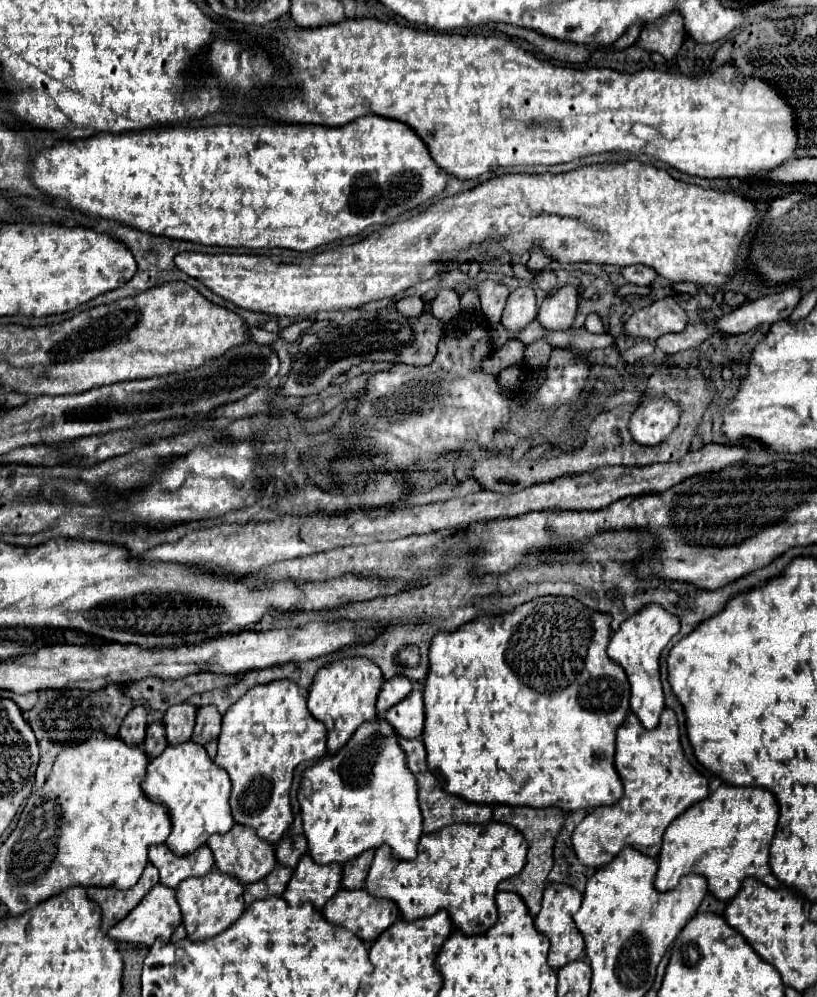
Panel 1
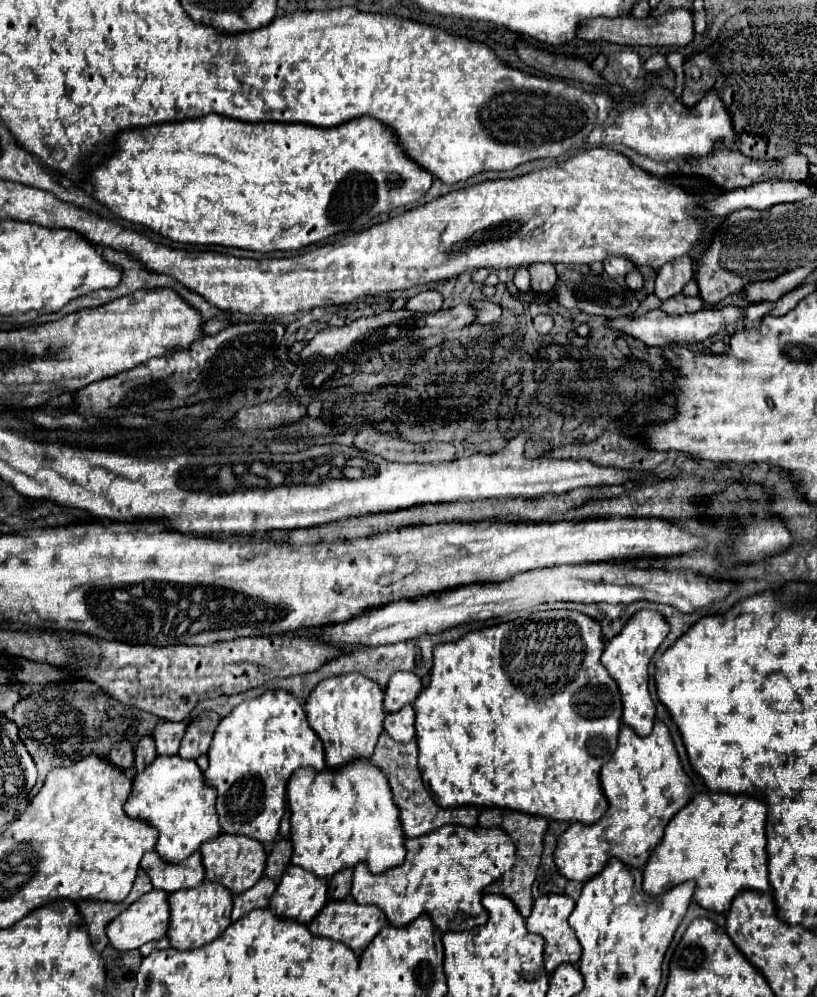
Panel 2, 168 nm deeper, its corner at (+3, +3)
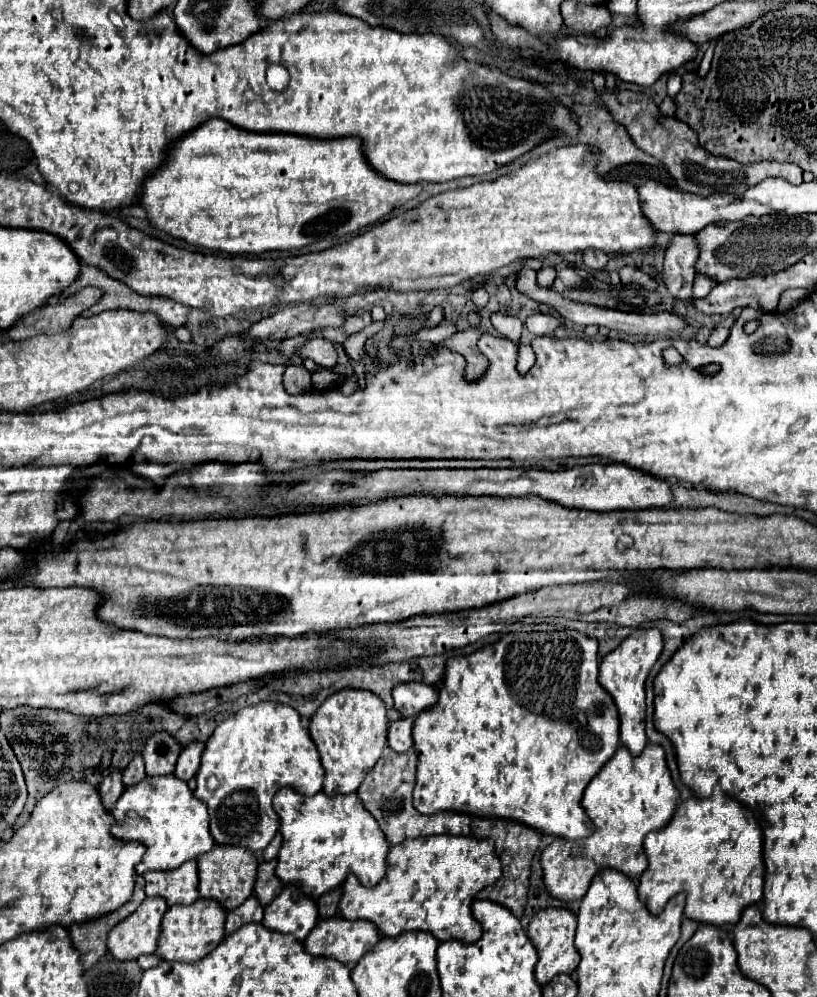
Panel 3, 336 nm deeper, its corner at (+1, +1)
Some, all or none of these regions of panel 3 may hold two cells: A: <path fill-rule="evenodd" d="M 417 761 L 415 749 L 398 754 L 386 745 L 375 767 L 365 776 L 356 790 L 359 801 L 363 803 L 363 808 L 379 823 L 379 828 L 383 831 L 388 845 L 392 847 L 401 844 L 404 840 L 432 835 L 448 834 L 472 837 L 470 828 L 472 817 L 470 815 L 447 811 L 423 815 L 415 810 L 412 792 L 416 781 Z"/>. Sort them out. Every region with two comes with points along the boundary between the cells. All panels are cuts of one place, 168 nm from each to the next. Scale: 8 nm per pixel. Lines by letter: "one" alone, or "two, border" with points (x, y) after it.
A: one

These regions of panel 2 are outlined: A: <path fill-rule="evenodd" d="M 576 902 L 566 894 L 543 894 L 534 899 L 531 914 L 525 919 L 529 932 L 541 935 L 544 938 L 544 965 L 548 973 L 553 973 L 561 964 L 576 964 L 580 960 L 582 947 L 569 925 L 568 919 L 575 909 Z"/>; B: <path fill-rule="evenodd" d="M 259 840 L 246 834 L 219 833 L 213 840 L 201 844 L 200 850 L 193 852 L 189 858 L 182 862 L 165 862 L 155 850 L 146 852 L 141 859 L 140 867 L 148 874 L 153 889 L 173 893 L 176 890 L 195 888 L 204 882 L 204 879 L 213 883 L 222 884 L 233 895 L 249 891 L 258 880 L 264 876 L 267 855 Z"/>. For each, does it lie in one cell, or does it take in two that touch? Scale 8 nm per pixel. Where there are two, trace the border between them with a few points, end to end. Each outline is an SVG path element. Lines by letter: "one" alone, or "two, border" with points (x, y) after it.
A: one
B: two, border (199, 851), (201, 865), (205, 878)

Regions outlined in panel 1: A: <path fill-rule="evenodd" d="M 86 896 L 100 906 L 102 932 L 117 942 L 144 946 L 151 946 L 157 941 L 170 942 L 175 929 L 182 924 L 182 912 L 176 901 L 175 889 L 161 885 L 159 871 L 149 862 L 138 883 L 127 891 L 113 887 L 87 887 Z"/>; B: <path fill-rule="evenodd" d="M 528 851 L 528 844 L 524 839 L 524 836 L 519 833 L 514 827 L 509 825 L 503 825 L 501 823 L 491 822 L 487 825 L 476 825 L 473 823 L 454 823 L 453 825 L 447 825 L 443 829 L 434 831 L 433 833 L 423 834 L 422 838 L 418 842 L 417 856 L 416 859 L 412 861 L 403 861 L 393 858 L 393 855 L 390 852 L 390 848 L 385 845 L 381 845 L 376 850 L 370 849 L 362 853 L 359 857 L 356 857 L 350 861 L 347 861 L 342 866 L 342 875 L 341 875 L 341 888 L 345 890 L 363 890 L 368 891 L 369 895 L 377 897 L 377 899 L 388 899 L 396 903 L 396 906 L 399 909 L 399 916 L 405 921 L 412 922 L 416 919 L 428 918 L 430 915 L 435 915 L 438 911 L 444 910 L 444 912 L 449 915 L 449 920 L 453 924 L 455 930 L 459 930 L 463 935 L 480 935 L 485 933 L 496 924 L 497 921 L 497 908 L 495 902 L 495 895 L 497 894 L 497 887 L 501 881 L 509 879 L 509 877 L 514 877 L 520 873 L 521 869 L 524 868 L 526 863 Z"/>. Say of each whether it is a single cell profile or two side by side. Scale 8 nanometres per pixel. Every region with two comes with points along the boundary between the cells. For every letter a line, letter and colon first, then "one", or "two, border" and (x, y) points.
A: two, border (158, 881), (131, 911), (116, 922), (107, 933)
B: two, border (375, 850), (363, 880), (363, 888)

